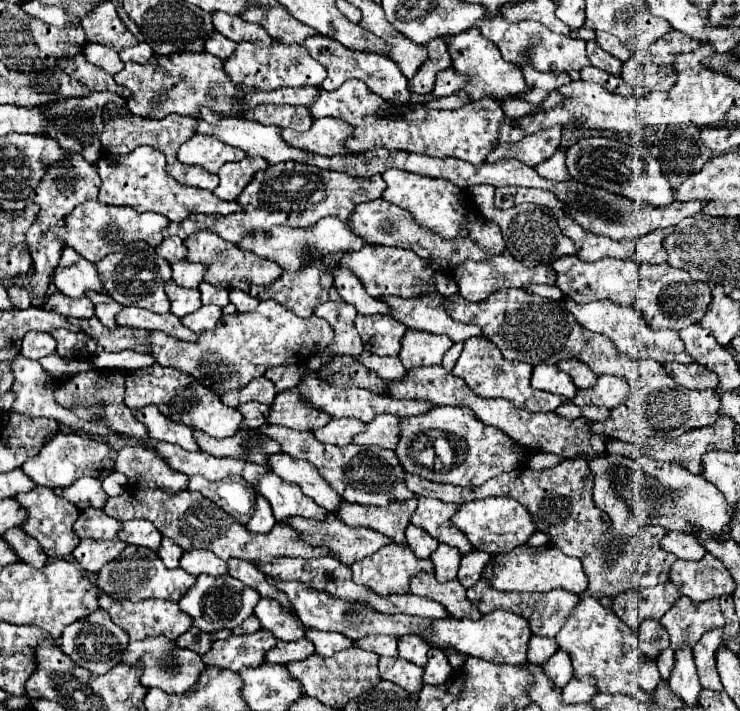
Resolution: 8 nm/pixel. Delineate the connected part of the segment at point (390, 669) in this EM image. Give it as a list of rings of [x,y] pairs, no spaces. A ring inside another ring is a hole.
[[[380,658],[380,678],[402,686],[406,692],[422,690],[424,670],[402,658]]]

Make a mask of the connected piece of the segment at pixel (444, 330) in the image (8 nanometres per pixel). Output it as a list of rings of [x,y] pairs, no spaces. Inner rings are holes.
[[[426,294],[410,300],[398,296],[386,296],[382,300],[392,308],[392,316],[410,330],[446,334],[452,342],[466,342],[468,338],[482,336],[480,326],[462,324],[446,316],[444,306],[440,302],[440,294]]]

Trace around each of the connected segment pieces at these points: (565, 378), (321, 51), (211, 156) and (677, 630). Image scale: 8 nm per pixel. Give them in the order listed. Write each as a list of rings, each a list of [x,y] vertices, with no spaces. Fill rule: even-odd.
[[[538,364],[532,372],[532,386],[536,390],[544,390],[550,394],[558,394],[564,396],[566,400],[572,400],[574,394],[578,392],[578,388],[574,386],[572,378],[558,370],[558,366],[548,366],[548,364]]]
[[[310,36],[302,42],[310,56],[314,60],[318,60],[326,72],[328,72],[328,78],[322,82],[322,88],[324,90],[334,90],[338,86],[342,86],[346,80],[350,78],[358,78],[362,82],[368,84],[368,88],[372,92],[376,92],[378,96],[386,98],[386,100],[396,100],[396,102],[406,102],[410,98],[410,88],[408,88],[408,78],[404,74],[400,74],[398,66],[394,66],[394,62],[390,62],[390,58],[384,58],[380,54],[370,54],[370,52],[358,52],[358,50],[350,50],[342,44],[338,44],[336,40],[332,38],[326,38],[326,36]]]
[[[194,134],[178,150],[178,160],[182,164],[200,166],[212,174],[216,174],[222,164],[238,162],[244,156],[246,156],[244,150],[238,150],[238,148],[228,146],[212,136],[202,136],[202,134]]]
[[[680,596],[680,600],[672,606],[672,610],[666,612],[660,624],[670,636],[670,646],[674,650],[680,650],[680,646],[684,644],[692,648],[704,632],[722,628],[724,618],[716,598],[702,604],[694,604],[690,598]]]

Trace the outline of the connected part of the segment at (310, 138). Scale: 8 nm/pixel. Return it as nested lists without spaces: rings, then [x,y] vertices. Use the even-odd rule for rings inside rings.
[[[318,118],[314,126],[306,132],[296,130],[282,130],[282,140],[294,148],[320,154],[320,156],[336,156],[346,150],[344,140],[350,136],[350,126],[338,118]]]

